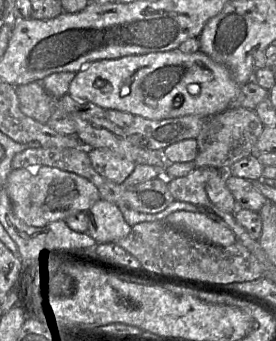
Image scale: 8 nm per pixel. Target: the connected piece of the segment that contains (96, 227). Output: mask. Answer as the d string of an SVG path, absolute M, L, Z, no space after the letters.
M100 199L88 210L89 227L87 234L98 244L115 243L129 235L132 226L124 219L119 207Z

